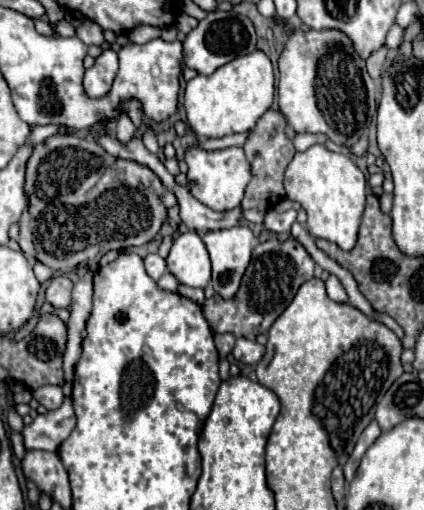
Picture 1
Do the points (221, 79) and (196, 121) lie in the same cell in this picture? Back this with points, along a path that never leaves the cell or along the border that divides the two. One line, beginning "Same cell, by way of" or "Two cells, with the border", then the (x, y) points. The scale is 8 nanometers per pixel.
Same cell, by way of (212, 88)

